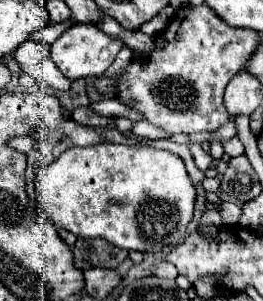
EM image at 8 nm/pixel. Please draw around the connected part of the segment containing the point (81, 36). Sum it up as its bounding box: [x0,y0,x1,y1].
[50,23,124,81]

